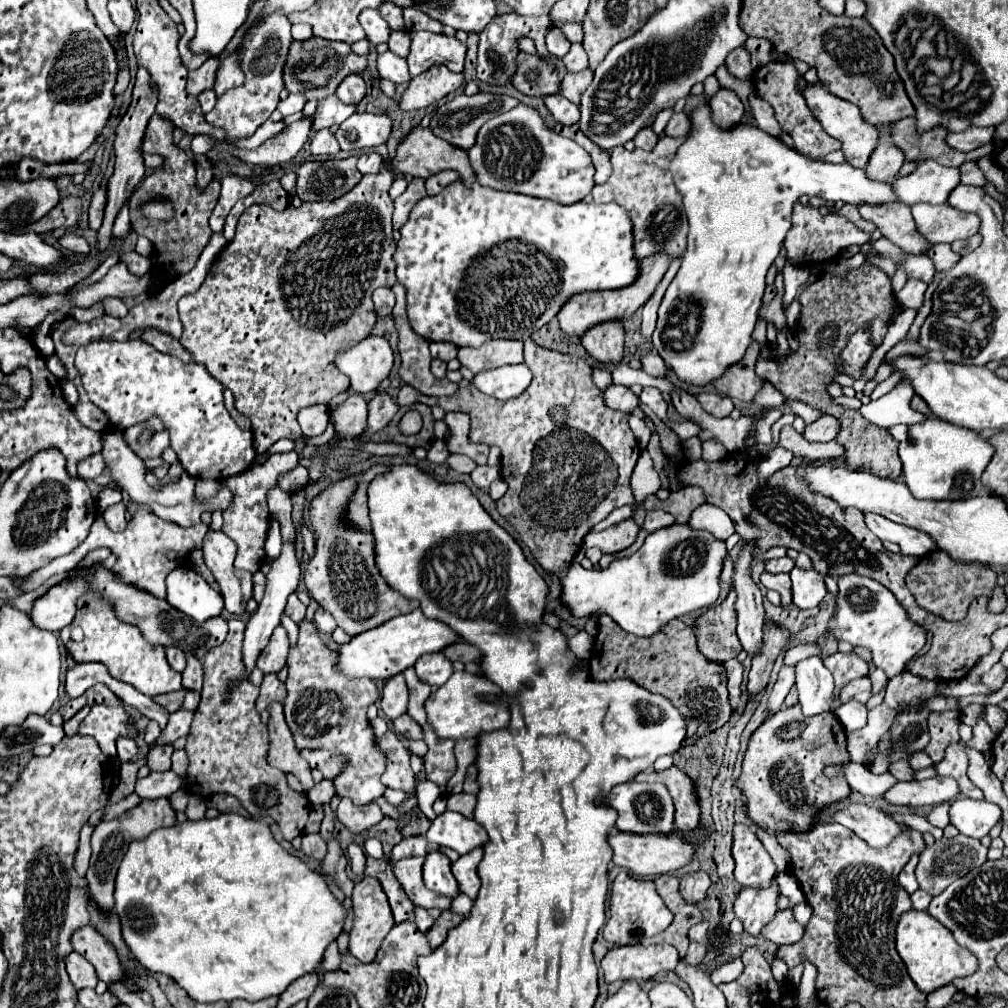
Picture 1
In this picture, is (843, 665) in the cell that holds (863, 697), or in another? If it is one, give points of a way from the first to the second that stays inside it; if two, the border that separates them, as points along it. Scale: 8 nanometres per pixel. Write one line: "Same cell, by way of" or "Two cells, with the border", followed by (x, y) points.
Two cells, with the border (840, 704), (839, 695), (841, 689), (843, 689), (844, 686), (847, 686), (849, 684), (849, 681), (854, 681), (855, 679), (863, 678), (868, 675)

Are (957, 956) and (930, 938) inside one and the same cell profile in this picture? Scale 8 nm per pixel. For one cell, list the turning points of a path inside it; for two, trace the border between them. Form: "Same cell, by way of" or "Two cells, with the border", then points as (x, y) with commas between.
Same cell, by way of (930, 951)

